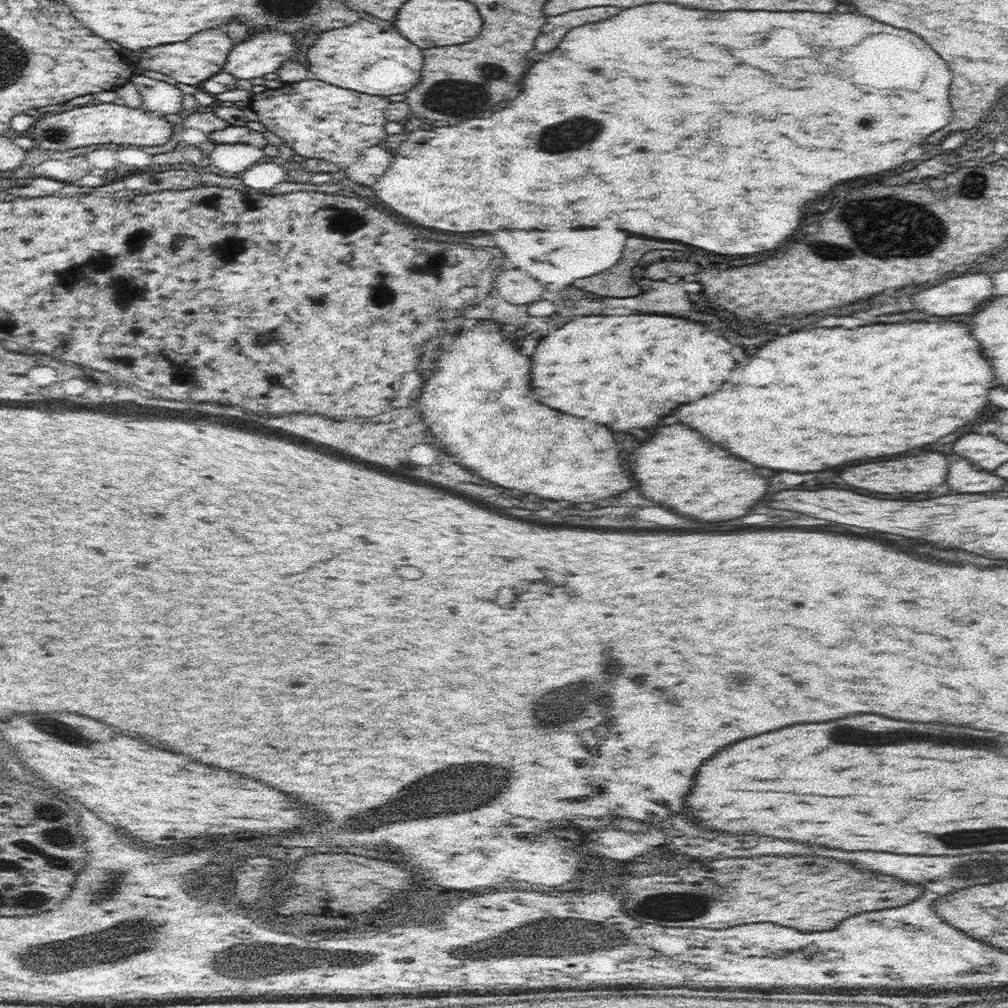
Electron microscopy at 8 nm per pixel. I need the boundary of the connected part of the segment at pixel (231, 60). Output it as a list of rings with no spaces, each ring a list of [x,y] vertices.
[[[264,28],[264,30],[254,34],[251,39],[242,41],[231,48],[228,53],[223,70],[228,74],[244,80],[263,77],[269,72],[277,72],[284,61],[297,60],[298,53],[303,52],[295,44],[295,35],[282,32],[277,28]]]

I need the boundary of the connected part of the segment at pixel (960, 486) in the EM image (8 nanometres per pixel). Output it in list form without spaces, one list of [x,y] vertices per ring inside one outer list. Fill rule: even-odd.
[[[958,458],[948,466],[946,484],[952,492],[992,492],[1005,486],[1006,478],[988,474],[979,468],[974,468],[966,458]]]

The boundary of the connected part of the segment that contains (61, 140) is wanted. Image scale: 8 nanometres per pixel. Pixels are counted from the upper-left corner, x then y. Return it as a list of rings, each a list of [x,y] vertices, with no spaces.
[[[94,102],[81,107],[66,108],[60,112],[43,114],[36,118],[29,132],[40,150],[58,152],[95,144],[128,144],[134,146],[158,146],[164,144],[172,133],[171,124],[163,116],[148,113],[141,108]]]

